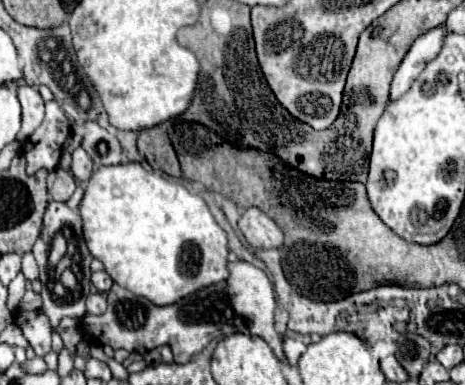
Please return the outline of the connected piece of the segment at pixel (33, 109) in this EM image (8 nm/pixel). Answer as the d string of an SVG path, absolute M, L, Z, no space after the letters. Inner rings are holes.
M22 85L18 89L18 99L22 105L22 129L16 139L26 141L44 119L44 101L42 101L38 89L30 87L30 85Z

